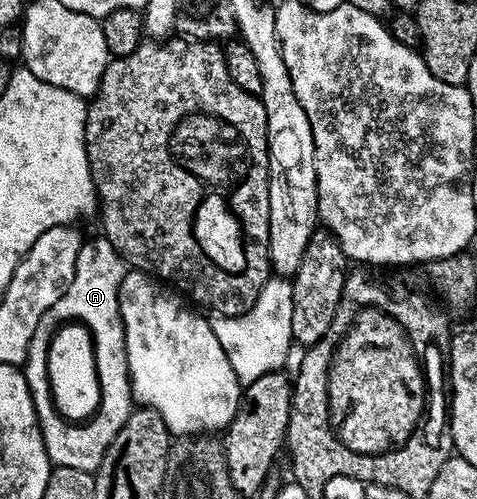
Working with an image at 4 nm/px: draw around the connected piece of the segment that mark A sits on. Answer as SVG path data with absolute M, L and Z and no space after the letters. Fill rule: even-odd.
M97 235L94 241L86 240L77 252L75 279L71 279L71 287L67 287L59 303L50 307L43 319L39 319L39 327L35 327L23 372L33 396L37 421L41 424L45 450L54 466L79 467L79 471L88 473L96 471L101 466L107 447L111 447L111 439L119 435L119 427L127 423L129 414L135 408L133 392L129 386L125 324L119 311L119 287L126 272L125 258L117 254L113 244L104 235ZM61 317L85 317L85 321L97 329L95 341L101 341L101 381L105 381L105 409L101 409L101 417L97 417L93 425L85 425L85 429L69 429L69 425L61 425L61 421L53 417L53 409L49 409L49 393L45 393L45 333L49 333L49 329L53 329Z

